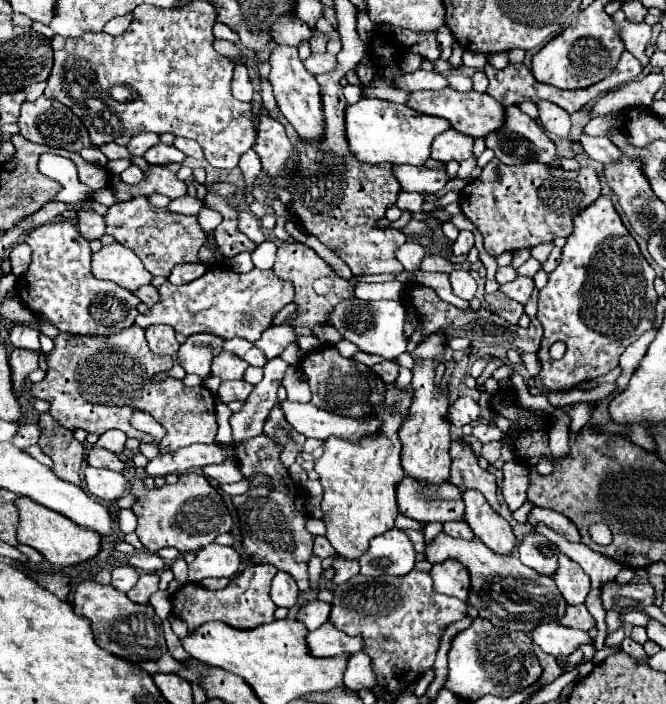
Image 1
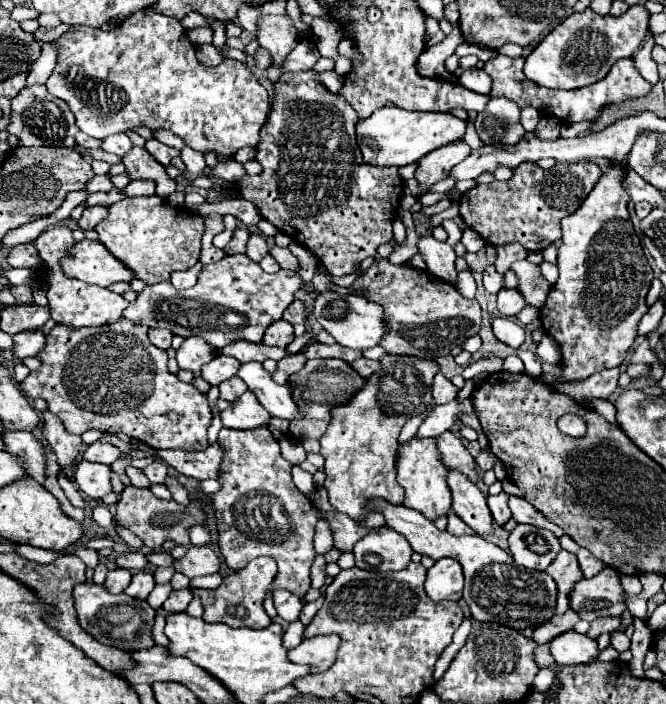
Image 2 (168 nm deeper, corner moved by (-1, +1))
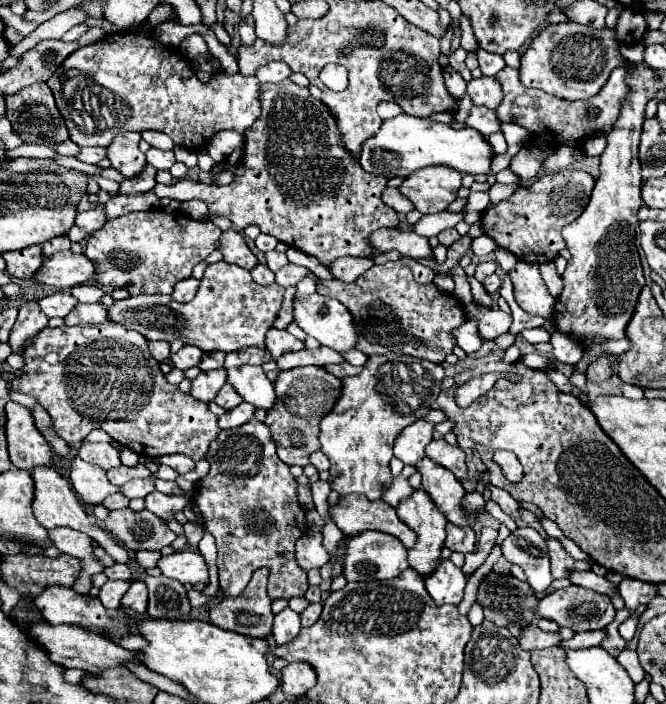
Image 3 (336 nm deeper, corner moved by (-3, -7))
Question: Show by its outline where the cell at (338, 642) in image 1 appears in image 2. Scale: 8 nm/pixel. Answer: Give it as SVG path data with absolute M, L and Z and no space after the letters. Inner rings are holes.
M334 634L312 636L310 640L304 640L296 648L288 650L288 660L310 666L310 674L320 674L334 664L338 644L340 640Z

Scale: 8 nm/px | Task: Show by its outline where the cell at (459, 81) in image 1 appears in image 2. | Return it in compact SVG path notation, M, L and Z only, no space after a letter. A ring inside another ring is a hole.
M454 28L442 42L426 47L418 60L418 72L428 78L444 78L444 80L458 82L450 72L446 72L444 63L462 42L464 42L464 38L462 38L460 28Z

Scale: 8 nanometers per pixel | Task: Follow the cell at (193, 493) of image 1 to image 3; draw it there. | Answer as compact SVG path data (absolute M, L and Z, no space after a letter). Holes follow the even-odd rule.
M112 510L106 520L106 530L114 534L128 550L162 550L176 540L168 524L148 510Z

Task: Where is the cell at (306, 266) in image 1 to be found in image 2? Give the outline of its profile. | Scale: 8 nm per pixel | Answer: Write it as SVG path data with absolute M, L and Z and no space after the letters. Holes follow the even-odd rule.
M274 246L270 250L270 256L280 264L280 268L286 268L286 270L298 270L298 260L292 256L292 252L288 248L280 248L280 246Z

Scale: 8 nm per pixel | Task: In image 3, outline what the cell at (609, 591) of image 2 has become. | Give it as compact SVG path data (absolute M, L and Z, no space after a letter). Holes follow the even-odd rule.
M582 586L562 588L544 596L536 612L574 632L606 628L616 616L608 596Z

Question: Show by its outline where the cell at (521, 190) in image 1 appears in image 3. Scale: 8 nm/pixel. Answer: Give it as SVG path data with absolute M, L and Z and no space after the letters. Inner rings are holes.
M560 170L560 172L554 172L554 174L546 174L538 180L534 180L530 186L520 186L510 198L498 202L496 206L488 206L482 214L482 230L500 248L510 250L512 254L516 254L524 262L534 262L534 264L550 262L552 258L558 256L558 252L562 248L566 248L560 232L566 224L574 222L584 212L584 208L590 200L592 188L594 188L594 178L584 170Z

